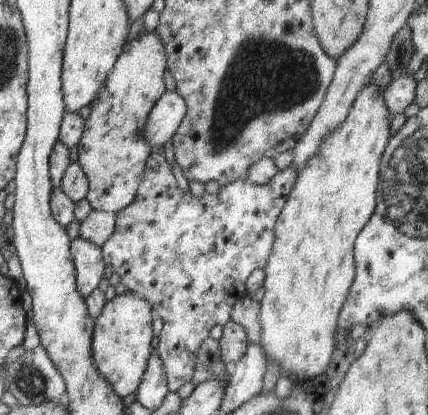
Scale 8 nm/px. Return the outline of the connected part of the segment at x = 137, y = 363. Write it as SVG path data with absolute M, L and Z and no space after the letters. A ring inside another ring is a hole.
M133 292L116 294L105 302L101 313L94 319L92 335L92 360L97 371L110 383L122 399L136 393L145 373L149 356L155 351L151 347L153 313L149 303Z

